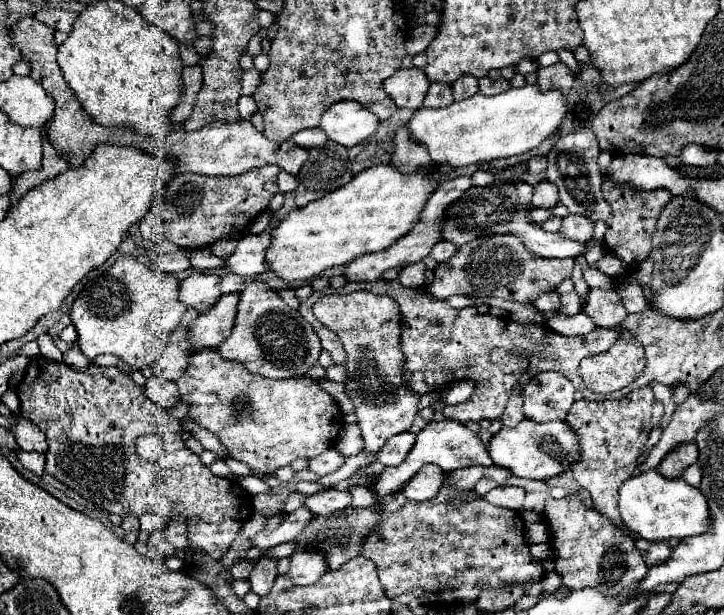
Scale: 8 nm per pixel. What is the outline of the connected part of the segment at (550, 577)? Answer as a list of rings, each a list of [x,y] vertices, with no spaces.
[[[547,572],[541,580],[541,586],[543,586],[543,594],[551,594],[551,592],[559,590],[563,586],[563,582],[561,582],[557,572]]]

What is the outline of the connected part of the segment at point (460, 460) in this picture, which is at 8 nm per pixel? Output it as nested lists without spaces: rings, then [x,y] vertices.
[[[441,420],[441,422],[429,422],[419,434],[417,434],[417,442],[413,446],[413,450],[407,454],[405,462],[395,466],[395,468],[385,468],[375,484],[371,486],[373,496],[385,496],[385,494],[395,494],[397,490],[403,490],[403,486],[411,480],[411,476],[423,466],[423,464],[437,464],[441,470],[449,472],[449,470],[457,470],[457,468],[465,468],[465,466],[473,466],[473,464],[481,464],[481,466],[491,466],[491,456],[487,452],[487,448],[483,446],[481,438],[469,430],[467,426],[463,426],[461,422],[455,420]]]

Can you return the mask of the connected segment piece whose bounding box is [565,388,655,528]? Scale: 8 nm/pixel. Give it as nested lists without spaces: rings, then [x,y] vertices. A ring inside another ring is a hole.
[[[639,388],[631,394],[607,400],[607,402],[585,402],[573,404],[567,422],[579,436],[581,446],[581,458],[573,464],[575,480],[591,494],[595,502],[595,510],[601,512],[605,518],[609,518],[619,528],[625,528],[621,524],[621,516],[617,510],[619,500],[619,486],[633,476],[639,458],[645,452],[645,442],[651,432],[651,408],[653,408],[655,396],[651,388]]]

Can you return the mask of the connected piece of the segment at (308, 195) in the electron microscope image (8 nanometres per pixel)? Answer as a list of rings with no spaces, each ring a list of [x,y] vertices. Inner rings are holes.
[[[331,140],[325,142],[323,146],[311,148],[309,158],[297,176],[299,180],[299,186],[295,190],[297,206],[303,208],[311,200],[323,198],[325,194],[345,186],[351,178],[353,172],[347,148]]]

